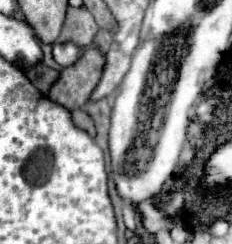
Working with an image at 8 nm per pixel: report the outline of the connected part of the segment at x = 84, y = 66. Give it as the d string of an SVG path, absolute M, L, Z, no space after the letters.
M88 47L80 61L76 61L76 65L62 69L60 79L52 87L48 97L68 107L70 111L82 107L90 99L94 87L98 85L104 65L106 65L104 53L98 47Z

